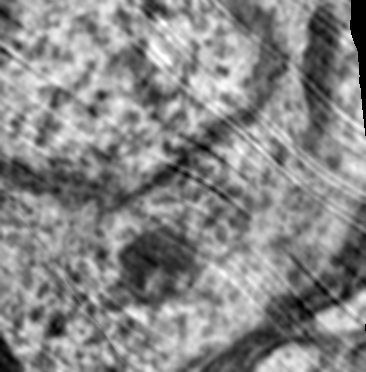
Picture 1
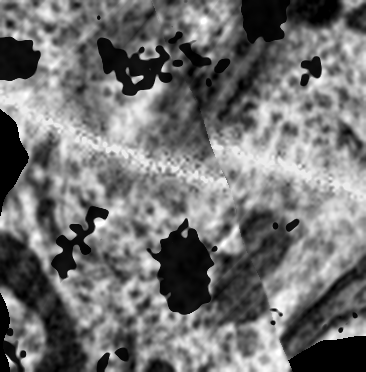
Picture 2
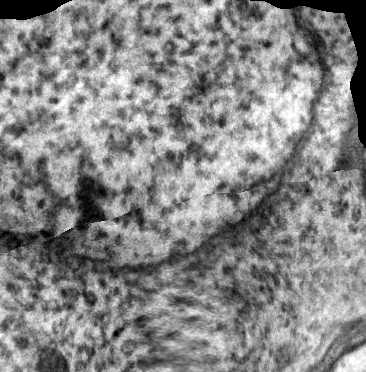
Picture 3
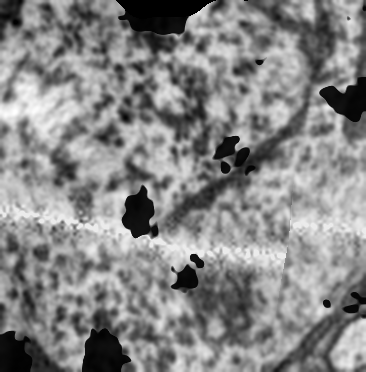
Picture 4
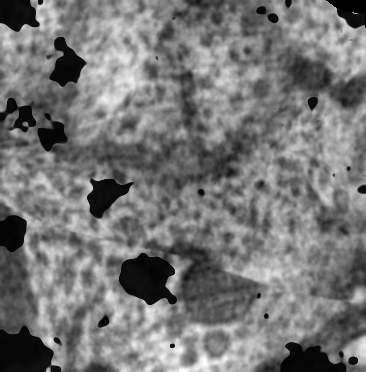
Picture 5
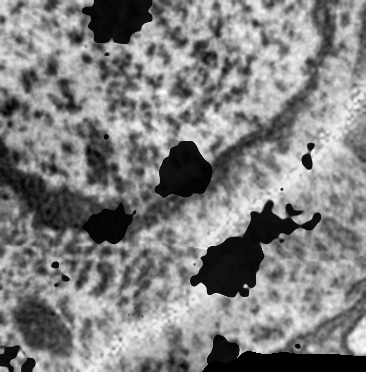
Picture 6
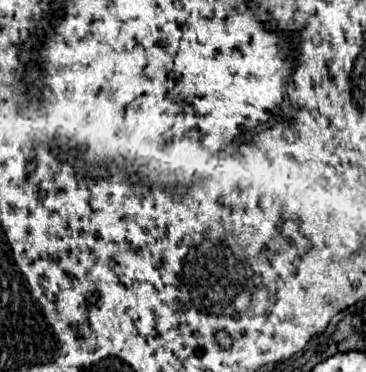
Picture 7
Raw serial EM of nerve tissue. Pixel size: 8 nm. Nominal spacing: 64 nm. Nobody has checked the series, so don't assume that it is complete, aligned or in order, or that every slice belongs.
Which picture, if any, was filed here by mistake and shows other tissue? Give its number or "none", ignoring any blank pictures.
none

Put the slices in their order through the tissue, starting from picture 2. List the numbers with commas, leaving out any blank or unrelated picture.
2, 5, 7, 1, 4, 6, 3

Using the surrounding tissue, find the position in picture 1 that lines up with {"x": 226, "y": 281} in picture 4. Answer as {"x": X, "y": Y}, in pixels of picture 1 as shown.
{"x": 170, "y": 247}

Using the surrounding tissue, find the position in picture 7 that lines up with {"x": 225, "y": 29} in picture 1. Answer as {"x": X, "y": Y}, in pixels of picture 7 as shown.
{"x": 251, "y": 32}

